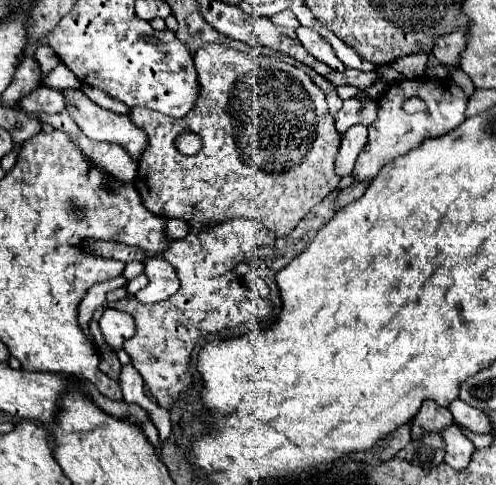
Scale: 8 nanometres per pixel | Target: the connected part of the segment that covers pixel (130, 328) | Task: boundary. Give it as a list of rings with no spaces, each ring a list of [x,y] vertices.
[[[107,307],[99,319],[99,325],[105,341],[111,345],[113,351],[119,351],[123,343],[135,333],[135,319],[127,311]]]

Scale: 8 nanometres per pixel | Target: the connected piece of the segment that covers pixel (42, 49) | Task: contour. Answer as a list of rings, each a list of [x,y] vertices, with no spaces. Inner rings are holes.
[[[41,43],[41,45],[37,47],[37,55],[35,55],[35,59],[37,59],[37,63],[41,65],[43,75],[45,75],[47,71],[51,71],[51,69],[56,67],[60,62],[59,57],[53,53],[53,49],[51,49],[47,43]]]

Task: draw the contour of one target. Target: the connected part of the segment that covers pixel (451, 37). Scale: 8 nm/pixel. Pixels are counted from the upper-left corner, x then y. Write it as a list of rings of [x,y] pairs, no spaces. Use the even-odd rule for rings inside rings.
[[[467,29],[449,33],[433,45],[433,55],[447,69],[453,69],[459,63],[459,53],[461,53],[461,49],[465,49],[465,33],[467,33]]]

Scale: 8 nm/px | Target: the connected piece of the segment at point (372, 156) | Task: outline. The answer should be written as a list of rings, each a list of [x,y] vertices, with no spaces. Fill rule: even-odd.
[[[413,79],[413,81],[399,81],[387,87],[387,91],[379,97],[379,119],[369,127],[369,141],[361,149],[353,175],[355,181],[361,179],[373,179],[379,169],[389,163],[393,157],[399,157],[401,153],[413,149],[413,145],[419,145],[425,137],[441,137],[455,127],[459,127],[467,117],[467,95],[463,93],[461,87],[453,85],[451,79],[443,81],[431,81],[431,79]],[[405,97],[421,97],[427,103],[427,111],[409,115],[401,109],[401,103]]]

